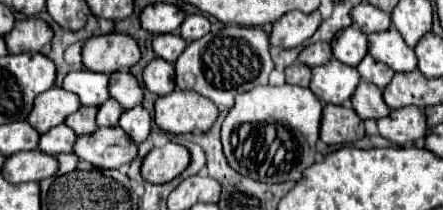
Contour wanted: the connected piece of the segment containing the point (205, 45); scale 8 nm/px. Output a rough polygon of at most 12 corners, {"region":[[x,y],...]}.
{"region":[[223,25],[175,61],[179,89],[231,109],[273,71],[261,27]]}

